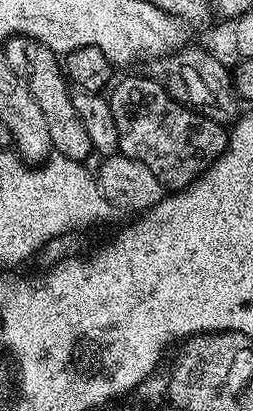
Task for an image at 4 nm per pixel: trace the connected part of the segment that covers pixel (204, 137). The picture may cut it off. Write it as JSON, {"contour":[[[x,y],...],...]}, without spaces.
{"contour":[[[124,78],[114,86],[108,103],[114,112],[114,124],[118,124],[119,153],[146,164],[169,191],[183,190],[195,182],[228,147],[229,131],[221,123],[174,100],[155,78]]]}

